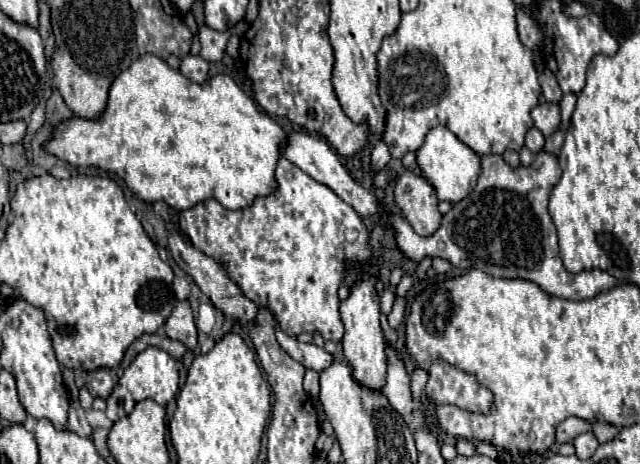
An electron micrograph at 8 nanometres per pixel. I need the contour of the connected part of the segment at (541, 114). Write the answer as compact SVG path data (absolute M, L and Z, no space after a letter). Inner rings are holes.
M537 104L533 110L531 110L531 118L535 122L535 128L541 130L543 136L549 136L557 130L559 122L561 122L561 116L559 116L559 106L557 104Z

